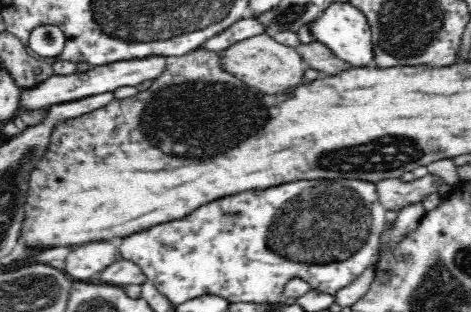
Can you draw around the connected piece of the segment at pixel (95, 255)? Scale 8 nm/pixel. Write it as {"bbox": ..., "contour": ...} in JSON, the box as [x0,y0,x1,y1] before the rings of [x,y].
{"bbox":[65,242,117,280],"contour":[[[93,242],[69,252],[65,272],[75,280],[89,280],[117,260],[117,246],[107,242]]]}

